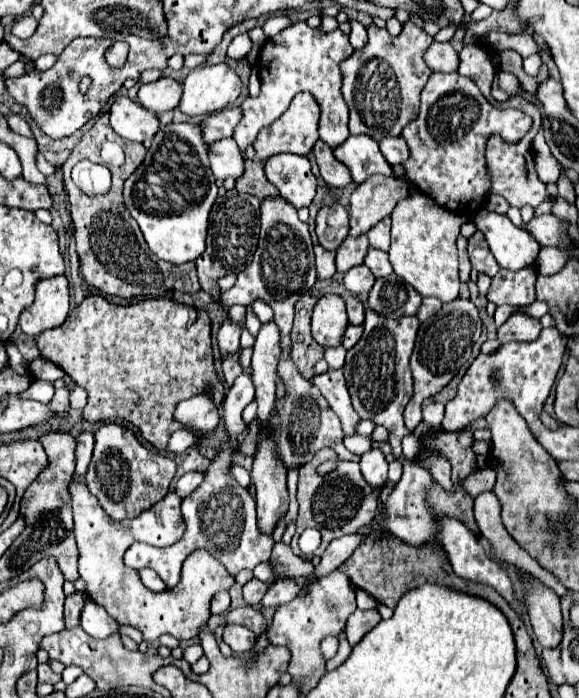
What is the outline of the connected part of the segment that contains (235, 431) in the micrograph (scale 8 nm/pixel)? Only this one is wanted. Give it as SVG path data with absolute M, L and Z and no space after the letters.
M241 373L241 377L233 383L233 387L227 391L223 403L221 403L221 411L223 411L223 421L225 421L225 431L229 433L229 437L237 439L243 431L245 431L245 421L241 419L241 413L245 409L247 403L251 403L255 399L255 387L249 375Z

